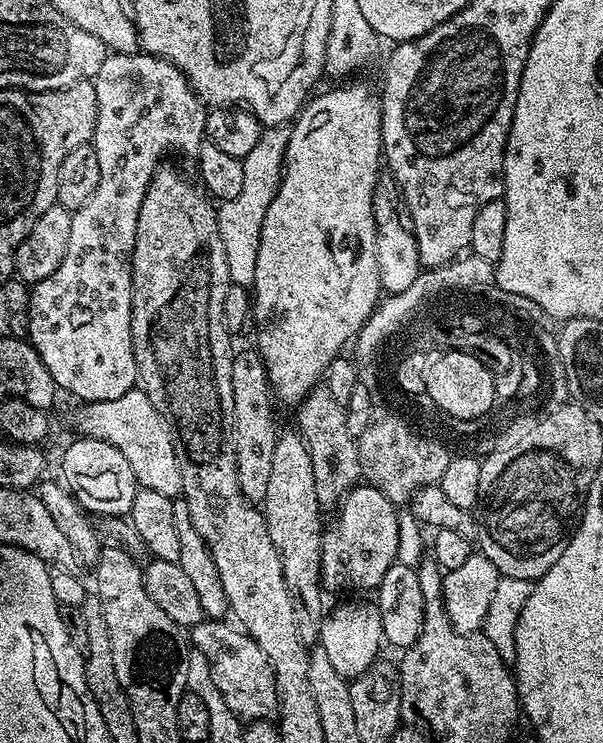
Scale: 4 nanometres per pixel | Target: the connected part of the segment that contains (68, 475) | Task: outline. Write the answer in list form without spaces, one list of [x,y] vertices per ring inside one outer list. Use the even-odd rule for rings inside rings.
[[[89,436],[73,441],[60,460],[60,468],[64,471],[62,480],[68,491],[89,514],[97,512],[100,518],[127,517],[131,513],[138,485],[134,478],[134,470],[130,470],[130,462],[126,462],[122,450],[114,450],[110,442],[102,442]]]

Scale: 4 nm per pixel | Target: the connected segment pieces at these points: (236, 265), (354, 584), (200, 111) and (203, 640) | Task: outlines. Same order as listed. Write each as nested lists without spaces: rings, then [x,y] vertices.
[[[268,126],[261,131],[254,150],[244,156],[244,178],[238,198],[225,200],[216,208],[218,234],[222,234],[222,250],[226,250],[229,281],[246,289],[251,289],[254,282],[254,266],[258,262],[264,215],[274,194],[280,189],[280,177],[284,175],[284,152],[288,148],[288,134],[289,129],[284,126]]]
[[[357,486],[339,505],[340,517],[324,529],[320,583],[329,593],[368,592],[379,588],[386,570],[398,560],[398,522],[401,513],[386,494],[371,486]]]
[[[137,50],[130,54],[122,54],[121,52],[114,52],[107,56],[102,62],[102,70],[98,70],[98,74],[94,78],[96,86],[96,93],[98,94],[98,106],[96,107],[96,125],[92,131],[91,143],[94,146],[94,154],[98,154],[98,190],[94,190],[94,194],[90,194],[90,202],[86,202],[86,206],[82,206],[77,212],[72,213],[72,221],[70,222],[70,242],[66,246],[66,254],[62,258],[62,262],[58,266],[58,270],[54,270],[54,274],[50,274],[50,278],[42,278],[42,282],[31,285],[30,291],[32,297],[30,298],[30,318],[28,319],[28,334],[27,341],[32,345],[33,350],[40,355],[42,362],[46,366],[46,370],[50,370],[50,378],[54,378],[57,389],[69,392],[72,396],[77,396],[77,401],[87,402],[89,400],[113,400],[114,398],[122,398],[122,394],[133,391],[137,387],[138,377],[136,374],[136,363],[134,362],[134,346],[132,345],[132,335],[130,334],[130,310],[132,309],[132,251],[134,250],[134,234],[138,230],[138,210],[142,210],[142,198],[146,198],[146,190],[150,186],[152,181],[152,175],[156,173],[156,169],[161,167],[164,155],[168,151],[172,152],[185,152],[188,158],[195,157],[196,153],[200,151],[201,146],[206,143],[206,137],[204,131],[206,130],[206,118],[208,117],[209,109],[203,102],[196,97],[196,92],[192,89],[187,78],[183,72],[180,72],[175,68],[169,60],[163,60],[160,56],[151,56],[148,52],[143,50]]]
[[[207,618],[201,624],[195,624],[190,629],[191,647],[204,655],[214,686],[218,686],[218,694],[222,694],[222,702],[230,706],[230,710],[240,721],[275,717],[280,706],[280,695],[270,662],[247,632],[229,624],[224,620]]]

